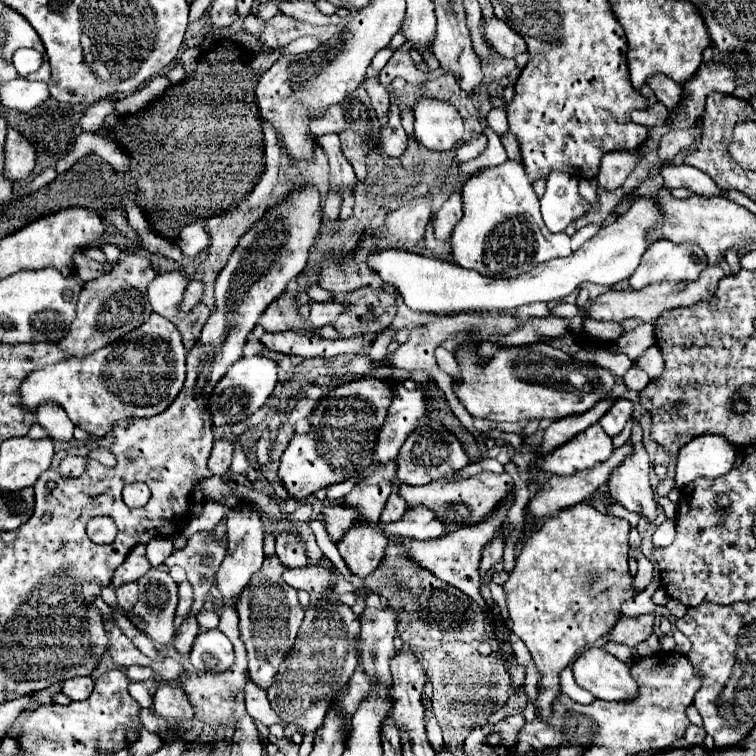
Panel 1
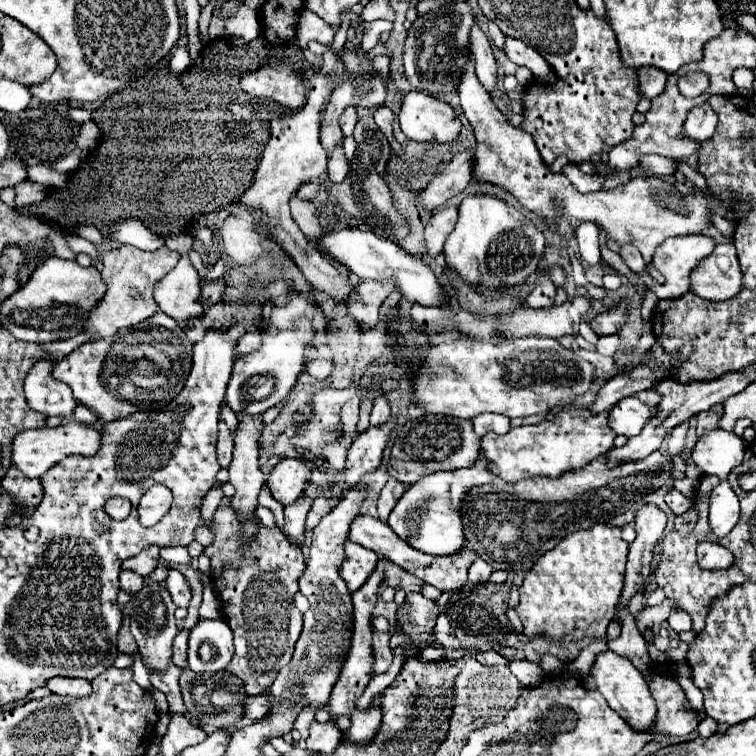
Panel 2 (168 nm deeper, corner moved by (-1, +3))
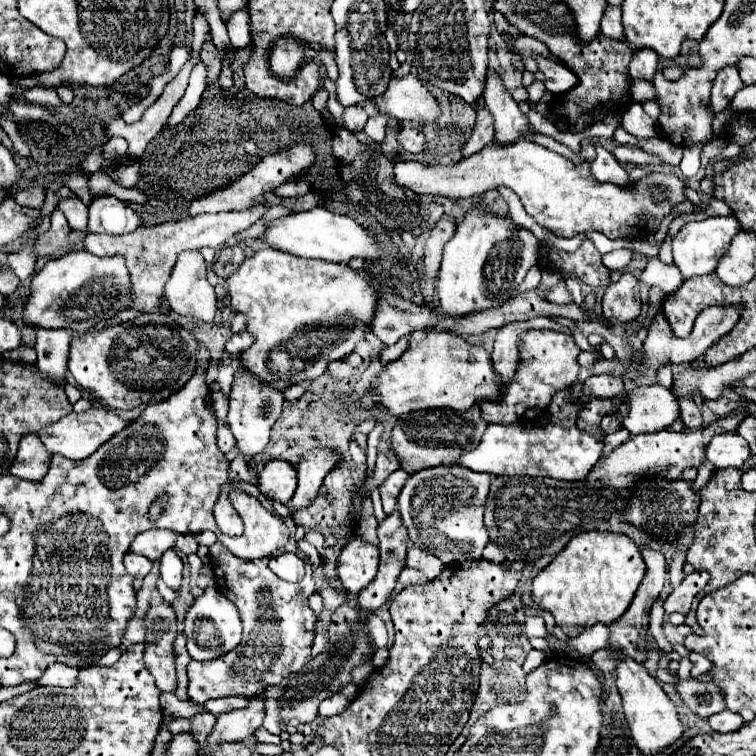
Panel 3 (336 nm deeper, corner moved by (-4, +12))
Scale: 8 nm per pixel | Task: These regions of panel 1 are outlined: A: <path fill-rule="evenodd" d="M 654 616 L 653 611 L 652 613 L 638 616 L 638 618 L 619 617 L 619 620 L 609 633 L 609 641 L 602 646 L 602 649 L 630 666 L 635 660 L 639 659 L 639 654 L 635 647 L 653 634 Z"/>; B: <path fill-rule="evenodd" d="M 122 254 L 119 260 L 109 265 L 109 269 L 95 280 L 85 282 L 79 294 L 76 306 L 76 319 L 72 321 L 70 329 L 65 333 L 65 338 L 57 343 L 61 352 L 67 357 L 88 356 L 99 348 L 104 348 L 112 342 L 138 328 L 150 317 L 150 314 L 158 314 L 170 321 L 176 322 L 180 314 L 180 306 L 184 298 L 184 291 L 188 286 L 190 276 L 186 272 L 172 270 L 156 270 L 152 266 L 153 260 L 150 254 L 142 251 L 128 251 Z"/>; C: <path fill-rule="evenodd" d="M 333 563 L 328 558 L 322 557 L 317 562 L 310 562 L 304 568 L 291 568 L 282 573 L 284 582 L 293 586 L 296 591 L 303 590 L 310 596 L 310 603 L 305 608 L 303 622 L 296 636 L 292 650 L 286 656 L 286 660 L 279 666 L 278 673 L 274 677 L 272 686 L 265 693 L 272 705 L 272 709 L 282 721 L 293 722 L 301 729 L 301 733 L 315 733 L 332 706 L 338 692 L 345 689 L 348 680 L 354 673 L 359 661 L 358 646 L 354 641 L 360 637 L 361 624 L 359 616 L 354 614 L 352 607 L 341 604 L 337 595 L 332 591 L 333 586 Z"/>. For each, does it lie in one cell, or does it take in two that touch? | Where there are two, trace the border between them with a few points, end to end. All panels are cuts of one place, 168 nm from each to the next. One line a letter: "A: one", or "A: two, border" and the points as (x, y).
A: two, border (609, 641), (624, 643), (634, 647)
B: two, border (160, 271), (146, 286), (148, 303), (153, 312)
C: one

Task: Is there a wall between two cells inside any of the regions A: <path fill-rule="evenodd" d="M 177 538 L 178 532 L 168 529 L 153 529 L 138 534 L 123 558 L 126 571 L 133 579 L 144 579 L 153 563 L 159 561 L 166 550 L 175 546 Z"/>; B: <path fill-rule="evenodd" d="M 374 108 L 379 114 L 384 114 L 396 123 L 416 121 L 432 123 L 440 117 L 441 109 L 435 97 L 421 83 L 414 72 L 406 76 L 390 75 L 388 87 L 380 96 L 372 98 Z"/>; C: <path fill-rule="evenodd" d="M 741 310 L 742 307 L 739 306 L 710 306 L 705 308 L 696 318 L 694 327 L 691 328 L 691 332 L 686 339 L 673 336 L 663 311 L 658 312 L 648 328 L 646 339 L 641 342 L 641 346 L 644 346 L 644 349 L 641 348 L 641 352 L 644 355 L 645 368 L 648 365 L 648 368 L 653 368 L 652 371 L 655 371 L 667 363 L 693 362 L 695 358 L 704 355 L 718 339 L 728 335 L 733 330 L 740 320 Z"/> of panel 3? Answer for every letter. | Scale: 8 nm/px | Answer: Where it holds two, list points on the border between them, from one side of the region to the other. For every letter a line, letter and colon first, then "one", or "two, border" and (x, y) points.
A: two, border (129, 551), (141, 553), (152, 563)
B: one
C: one

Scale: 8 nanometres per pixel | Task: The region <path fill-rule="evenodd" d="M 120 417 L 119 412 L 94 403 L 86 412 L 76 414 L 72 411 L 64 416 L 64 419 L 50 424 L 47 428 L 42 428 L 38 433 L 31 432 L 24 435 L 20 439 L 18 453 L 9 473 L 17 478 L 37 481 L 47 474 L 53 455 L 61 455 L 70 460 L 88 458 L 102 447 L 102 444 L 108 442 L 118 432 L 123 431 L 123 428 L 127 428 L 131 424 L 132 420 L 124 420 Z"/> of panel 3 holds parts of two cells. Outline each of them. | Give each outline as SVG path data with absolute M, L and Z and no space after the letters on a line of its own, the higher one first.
M94 403L90 410L81 414L72 411L64 416L64 419L50 424L47 428L42 428L38 434L44 447L47 447L48 452L51 452L52 455L61 455L70 460L83 460L131 424L132 420L124 420L120 417L119 412Z
M28 433L20 439L18 453L9 473L26 480L41 480L50 469L52 457L40 440L39 434Z

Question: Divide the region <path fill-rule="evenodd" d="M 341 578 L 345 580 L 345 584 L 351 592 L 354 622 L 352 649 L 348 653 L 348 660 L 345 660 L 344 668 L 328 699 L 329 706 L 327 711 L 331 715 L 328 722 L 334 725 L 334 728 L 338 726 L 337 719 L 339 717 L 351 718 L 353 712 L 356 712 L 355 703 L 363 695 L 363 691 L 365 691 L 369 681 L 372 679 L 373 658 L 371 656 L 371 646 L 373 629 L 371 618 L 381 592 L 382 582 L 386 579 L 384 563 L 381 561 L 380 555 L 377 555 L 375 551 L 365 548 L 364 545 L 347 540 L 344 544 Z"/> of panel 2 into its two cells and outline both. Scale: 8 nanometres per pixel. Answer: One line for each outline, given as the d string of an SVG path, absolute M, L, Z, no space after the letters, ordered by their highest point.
M348 540L345 542L341 578L345 580L351 593L357 591L365 584L365 581L369 580L369 576L374 573L374 569L380 561L380 555L365 548L364 545Z
M380 561L376 569L374 569L374 573L369 576L369 580L365 581L365 584L357 589L357 591L351 593L354 608L352 649L350 649L348 653L348 660L345 660L344 668L328 699L329 706L327 707L327 711L329 712L329 715L331 715L328 722L331 725L334 725L334 728L337 728L338 726L337 719L339 719L339 717L351 718L353 712L356 712L355 703L357 703L357 700L363 695L363 691L365 691L369 681L372 679L371 670L373 658L371 656L371 646L373 629L371 626L371 618L384 579L386 579L385 567L384 563Z

